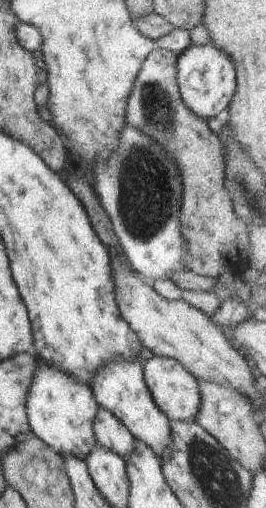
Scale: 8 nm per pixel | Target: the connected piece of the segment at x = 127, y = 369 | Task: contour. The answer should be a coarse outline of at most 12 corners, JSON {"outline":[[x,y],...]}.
{"outline":[[142,361],[108,364],[90,387],[163,462],[170,420],[144,381]]}

